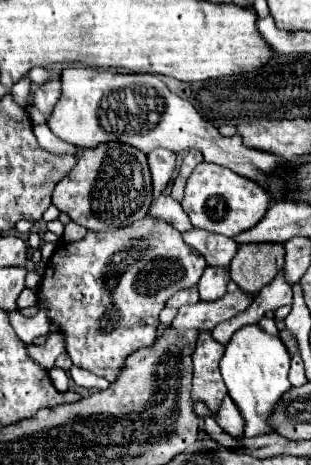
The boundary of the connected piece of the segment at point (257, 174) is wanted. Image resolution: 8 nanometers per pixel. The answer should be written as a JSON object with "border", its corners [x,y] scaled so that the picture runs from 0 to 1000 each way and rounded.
{"border":[[[209,146],[203,155],[203,202],[158,254],[151,271],[164,284],[254,318],[305,318],[338,305],[395,305],[434,314],[453,327],[492,318],[537,318],[550,327],[588,327],[633,318],[653,327],[666,348],[723,357],[788,383],[852,396],[852,374],[916,353],[884,331],[788,318],[775,297],[717,297],[698,275],[653,258],[621,224],[556,202],[505,159],[389,159],[312,146]]]}

